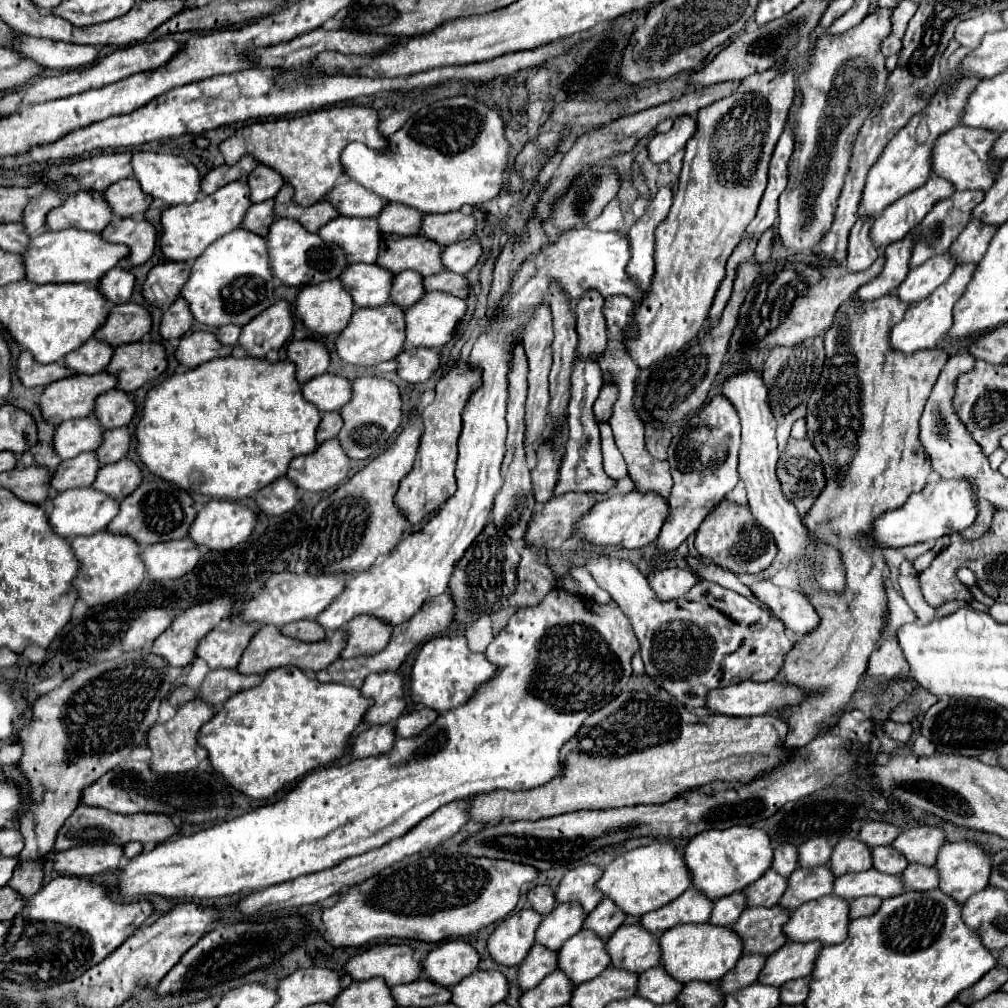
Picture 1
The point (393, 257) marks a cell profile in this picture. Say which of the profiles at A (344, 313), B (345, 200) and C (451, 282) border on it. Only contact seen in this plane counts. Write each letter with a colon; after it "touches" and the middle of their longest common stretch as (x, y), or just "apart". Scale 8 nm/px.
A: apart
B: apart
C: touches (434, 273)

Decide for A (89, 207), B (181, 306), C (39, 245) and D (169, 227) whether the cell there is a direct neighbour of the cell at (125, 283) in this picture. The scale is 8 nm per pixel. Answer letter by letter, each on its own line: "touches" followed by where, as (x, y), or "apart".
A: apart
B: apart
C: touches (107, 271)
D: apart

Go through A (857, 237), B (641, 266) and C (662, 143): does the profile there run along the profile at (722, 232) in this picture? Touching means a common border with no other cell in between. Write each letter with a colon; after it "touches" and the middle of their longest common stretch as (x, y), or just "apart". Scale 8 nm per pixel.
A: apart
B: touches (654, 242)
C: touches (693, 133)

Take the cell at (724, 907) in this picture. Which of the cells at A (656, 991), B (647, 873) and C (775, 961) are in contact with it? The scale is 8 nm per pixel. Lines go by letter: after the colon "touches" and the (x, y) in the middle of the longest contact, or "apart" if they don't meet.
A: apart
B: apart
C: apart

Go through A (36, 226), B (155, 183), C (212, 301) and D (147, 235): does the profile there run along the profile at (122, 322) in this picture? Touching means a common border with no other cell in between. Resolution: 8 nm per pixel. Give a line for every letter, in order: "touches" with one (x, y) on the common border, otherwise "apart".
A: apart
B: apart
C: apart
D: apart

